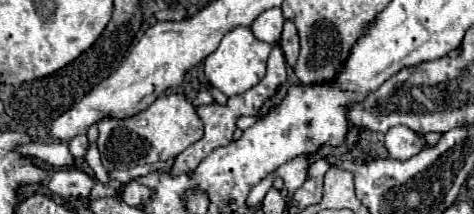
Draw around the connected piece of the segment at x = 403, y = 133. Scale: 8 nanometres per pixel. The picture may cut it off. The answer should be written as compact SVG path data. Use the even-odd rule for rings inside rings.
M394 126L390 132L386 132L386 148L390 152L390 158L408 160L424 148L424 140L418 134L410 132L410 128Z

